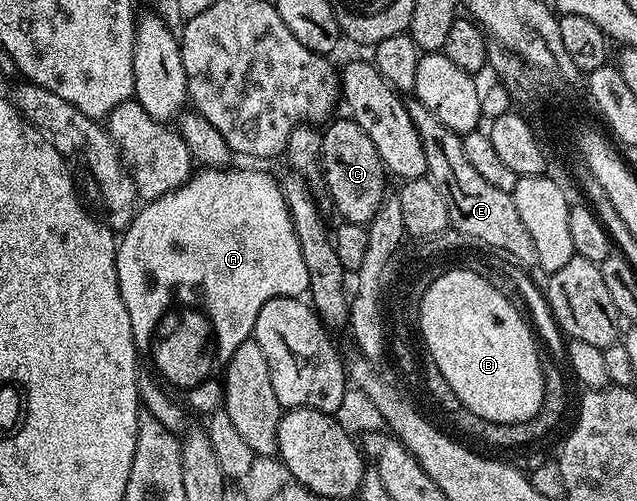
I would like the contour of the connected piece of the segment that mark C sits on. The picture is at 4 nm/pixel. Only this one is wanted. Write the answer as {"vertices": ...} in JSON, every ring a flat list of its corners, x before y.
{"vertices":[[332,120,322,130,323,134,323,180,327,183,330,204,335,204,344,222,366,226,377,215,388,196,389,174,383,167,383,160,377,155,377,147,369,140,369,135,361,131,355,121]]}

